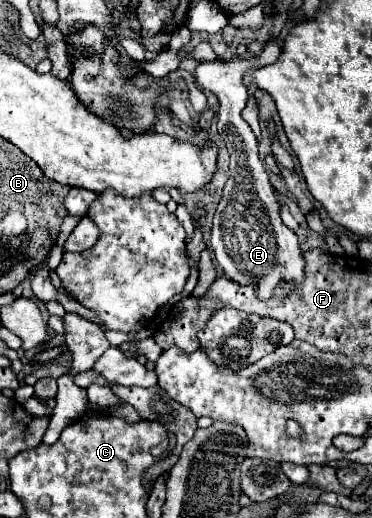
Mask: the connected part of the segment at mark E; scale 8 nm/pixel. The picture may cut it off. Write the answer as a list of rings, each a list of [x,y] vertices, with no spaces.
[[[238,53],[228,63],[215,63],[208,61],[198,61],[196,67],[196,82],[202,89],[212,91],[218,101],[220,101],[220,111],[218,111],[218,133],[222,135],[226,149],[230,153],[230,179],[224,187],[222,199],[216,207],[214,213],[214,225],[212,225],[212,249],[218,265],[224,269],[224,275],[238,285],[254,285],[256,287],[256,297],[260,299],[272,299],[276,285],[280,281],[292,283],[294,289],[298,289],[304,281],[304,253],[298,243],[298,237],[294,231],[290,231],[282,219],[280,219],[280,205],[274,197],[274,189],[270,183],[270,175],[264,169],[260,157],[258,157],[258,143],[256,137],[250,129],[250,125],[242,119],[242,109],[246,107],[248,101],[248,91],[244,87],[244,73],[252,69],[252,63],[246,63],[240,59]]]

